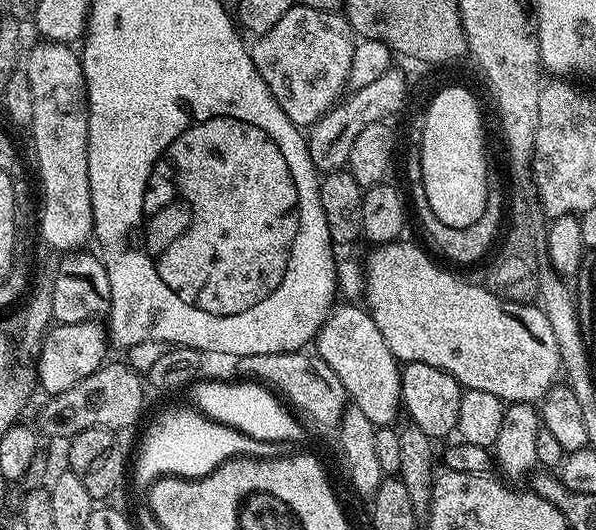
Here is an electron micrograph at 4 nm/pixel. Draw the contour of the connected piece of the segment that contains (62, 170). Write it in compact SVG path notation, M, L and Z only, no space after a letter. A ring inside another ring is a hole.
M48 39L40 42L29 53L29 62L23 65L23 71L27 75L27 79L31 83L31 95L35 99L35 115L33 116L33 124L31 132L33 132L33 153L37 156L37 173L41 176L41 197L45 200L45 210L41 213L41 237L48 245L48 248L56 251L58 254L65 255L70 251L81 251L86 248L85 245L90 244L93 237L93 212L91 211L91 183L89 182L89 104L87 103L87 87L85 86L85 76L83 75L83 67L81 66L81 58L76 52L73 53L68 44L60 41L51 41Z

